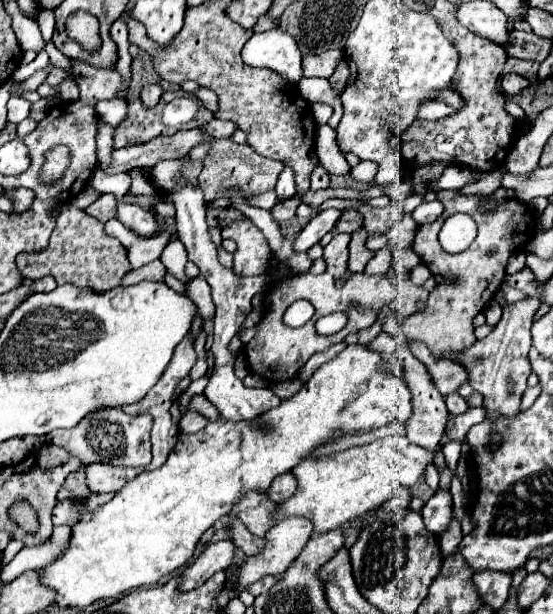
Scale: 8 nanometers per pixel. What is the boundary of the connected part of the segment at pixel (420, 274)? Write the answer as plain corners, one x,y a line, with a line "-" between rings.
418,264
412,272
410,272
410,280
412,280
412,284
416,284
416,286
422,286
424,284
424,280
428,280
432,274
430,274
430,270
424,266
424,264

